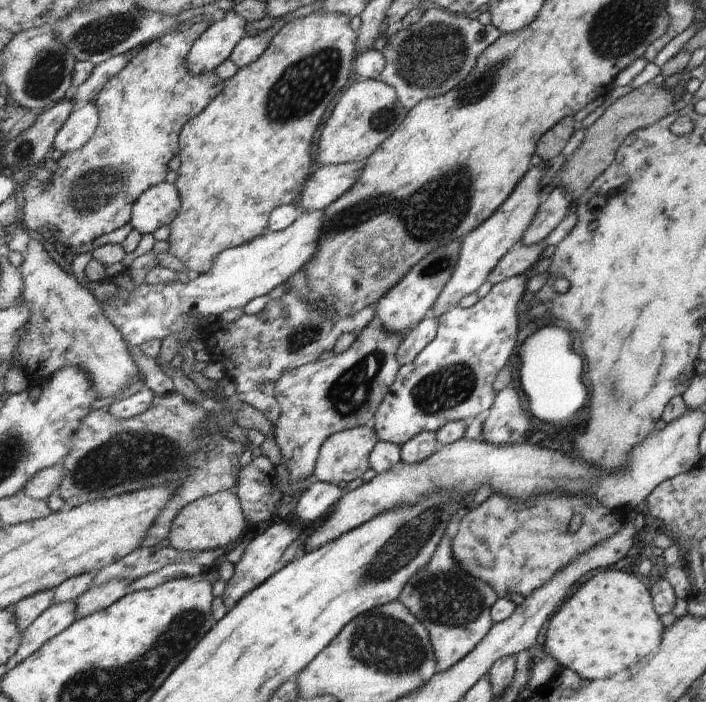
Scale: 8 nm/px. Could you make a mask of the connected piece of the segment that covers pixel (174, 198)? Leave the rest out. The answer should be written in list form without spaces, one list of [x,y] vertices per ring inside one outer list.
[[[163,182],[145,190],[135,202],[131,225],[141,234],[170,226],[181,211],[181,194],[175,183]]]

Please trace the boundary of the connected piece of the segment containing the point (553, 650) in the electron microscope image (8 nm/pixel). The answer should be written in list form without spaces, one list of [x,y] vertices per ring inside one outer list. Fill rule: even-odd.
[[[610,569],[596,574],[559,606],[544,631],[542,651],[548,651],[562,667],[585,679],[609,679],[657,649],[661,628],[651,594],[641,580]]]

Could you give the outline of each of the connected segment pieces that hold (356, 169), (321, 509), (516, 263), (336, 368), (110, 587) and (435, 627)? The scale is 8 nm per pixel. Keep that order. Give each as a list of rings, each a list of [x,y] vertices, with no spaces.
[[[365,162],[320,166],[311,174],[303,186],[303,194],[297,204],[300,212],[325,211],[341,196],[344,196],[361,178]]]
[[[317,481],[304,490],[298,501],[295,502],[294,516],[307,522],[319,520],[331,510],[331,506],[337,505],[341,496],[344,496],[344,492],[339,486]]]
[[[547,242],[535,246],[517,246],[506,257],[499,262],[499,265],[491,272],[488,279],[492,285],[500,284],[509,278],[525,274],[529,268],[538,264],[542,259],[542,254],[547,248]]]
[[[376,321],[358,334],[348,351],[301,366],[279,378],[274,393],[282,414],[274,426],[274,439],[289,470],[289,483],[315,474],[323,444],[333,434],[375,424],[375,416],[398,378],[399,346],[407,335],[408,332],[391,332]]]
[[[111,580],[105,586],[87,590],[75,600],[76,620],[83,620],[116,604],[131,593],[131,582],[131,580]]]
[[[451,528],[443,541],[439,544],[435,557],[431,562],[419,570],[399,596],[402,604],[416,616],[416,618],[430,632],[434,652],[437,660],[437,673],[447,672],[466,658],[490,634],[494,626],[491,608],[500,600],[497,590],[483,582],[481,578],[474,578],[459,566],[453,558],[453,535]]]

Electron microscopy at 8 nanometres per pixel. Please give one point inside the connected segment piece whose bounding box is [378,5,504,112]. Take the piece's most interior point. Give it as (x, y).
(433, 56)

